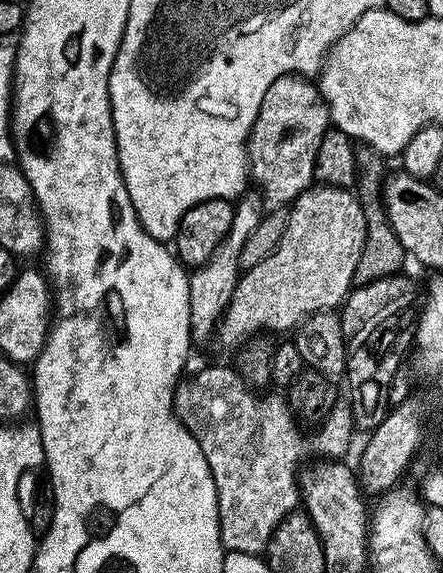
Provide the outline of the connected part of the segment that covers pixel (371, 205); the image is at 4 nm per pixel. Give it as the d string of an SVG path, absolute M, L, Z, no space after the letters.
M364 143L354 144L353 150L355 151L355 167L357 168L355 192L363 207L363 219L367 219L367 235L363 243L363 255L359 255L359 267L355 267L355 275L353 276L354 286L359 286L371 283L375 279L400 274L402 272L401 264L407 261L407 254L403 243L399 243L399 235L395 235L395 231L387 219L385 204L381 201L381 187L385 184L387 176L386 158Z

